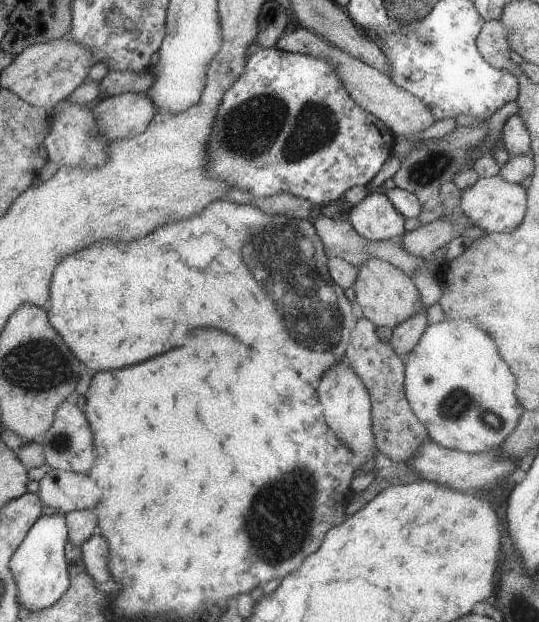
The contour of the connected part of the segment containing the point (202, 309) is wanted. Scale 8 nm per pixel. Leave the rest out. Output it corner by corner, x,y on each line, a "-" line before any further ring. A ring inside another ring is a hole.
215,199
193,218
170,222
139,238
139,246
137,239
118,243
105,240
65,257
56,266
49,285
47,316
71,352
90,371
119,370
139,364
181,346
189,330
213,326
237,336
245,346
261,354
275,352
285,356
283,352
295,352
293,368
301,376
307,372
311,376
309,382
313,382
313,374
323,372
325,364
330,369
345,360
346,346
357,320
351,313
352,302
345,297
344,288
329,274
328,260
311,218
291,220
283,215
268,215
255,205
-
267,282
277,288
269,288
267,292

